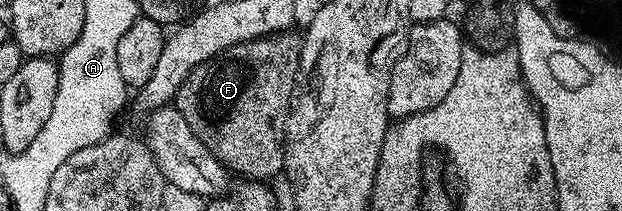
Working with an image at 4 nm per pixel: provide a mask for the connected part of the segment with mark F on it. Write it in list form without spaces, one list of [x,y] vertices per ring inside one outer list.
[[[295,31],[263,36],[250,42],[230,46],[217,56],[199,64],[176,91],[174,107],[190,122],[190,130],[222,161],[229,173],[237,177],[271,181],[271,176],[284,172],[284,138],[288,130],[288,113],[298,92],[300,48],[302,40]]]

